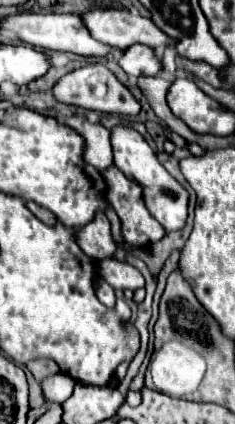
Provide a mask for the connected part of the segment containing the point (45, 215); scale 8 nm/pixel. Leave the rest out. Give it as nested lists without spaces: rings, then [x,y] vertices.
[[[28,200],[28,202],[26,202],[26,206],[28,206],[28,208],[30,208],[30,212],[32,212],[32,214],[36,214],[44,224],[48,224],[48,226],[54,226],[56,224],[57,218],[52,214],[52,212],[50,212],[50,210],[48,210],[48,208],[38,206],[38,204],[36,204],[36,202],[32,202],[32,200]]]

